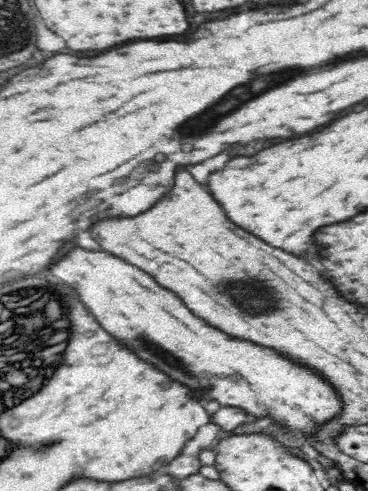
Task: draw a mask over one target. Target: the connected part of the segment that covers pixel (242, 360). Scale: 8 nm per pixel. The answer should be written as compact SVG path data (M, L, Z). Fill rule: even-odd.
M75 247L61 261L51 265L51 273L71 285L79 293L79 299L85 303L85 307L91 309L95 319L103 325L103 329L115 339L125 341L125 345L131 347L141 359L157 365L163 373L187 387L193 387L197 393L201 387L211 387L211 391L205 393L207 401L217 399L223 405L241 407L255 417L271 415L273 419L285 423L289 429L295 429L299 433L313 433L317 429L315 425L329 421L341 411L341 401L335 389L319 375L315 375L307 367L299 367L287 361L271 349L263 349L241 339L231 339L223 335L223 331L209 327L199 317L191 315L191 311L175 293L163 291L163 287L159 287L150 275L129 265L124 259L113 257L105 251L85 251L81 247Z

